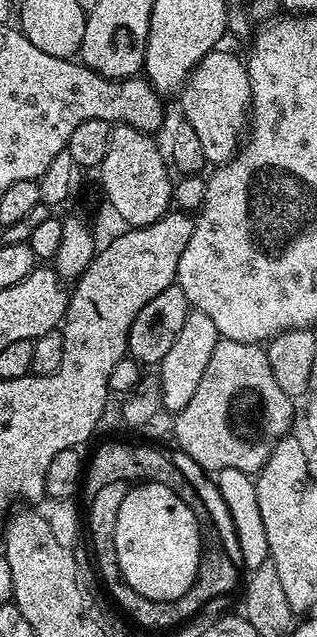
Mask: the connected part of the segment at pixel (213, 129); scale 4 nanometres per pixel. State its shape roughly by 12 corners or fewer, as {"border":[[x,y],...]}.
{"border":[[207,53],[178,94],[205,162],[224,164],[252,104],[248,67]]}

